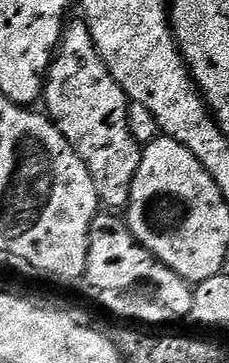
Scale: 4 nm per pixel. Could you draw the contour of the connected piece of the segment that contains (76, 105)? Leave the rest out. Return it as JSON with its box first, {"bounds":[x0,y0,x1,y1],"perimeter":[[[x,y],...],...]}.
{"bounds":[45,19,143,209],"perimeter":[[[71,19],[62,31],[62,43],[46,71],[45,115],[57,124],[60,134],[73,146],[96,186],[96,194],[107,209],[125,209],[130,203],[132,182],[142,161],[143,145],[130,129],[131,101],[110,76],[105,62],[92,42],[85,19]]]}

